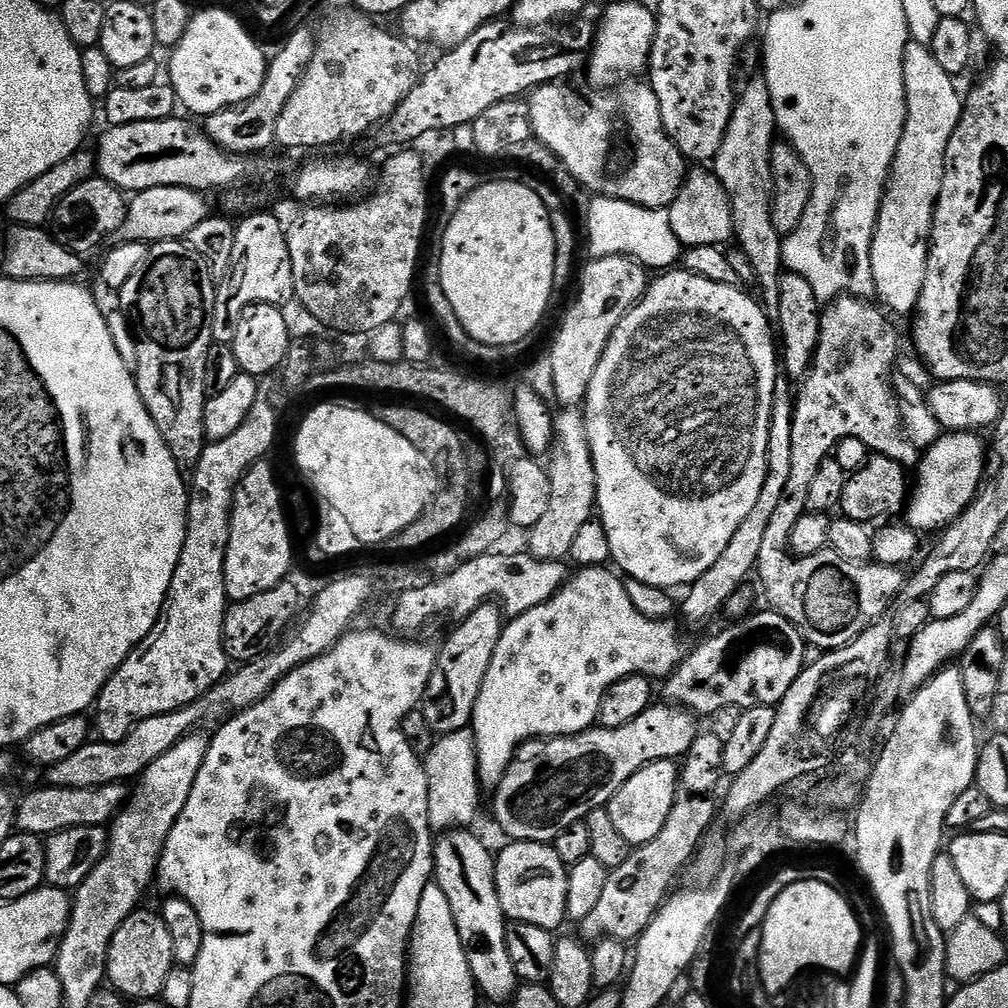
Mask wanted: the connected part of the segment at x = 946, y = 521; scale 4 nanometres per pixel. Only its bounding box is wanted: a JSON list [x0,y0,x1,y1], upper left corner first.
[906,432,986,533]

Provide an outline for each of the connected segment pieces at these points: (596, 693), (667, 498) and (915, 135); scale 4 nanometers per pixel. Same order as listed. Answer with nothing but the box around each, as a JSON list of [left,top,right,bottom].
[[470,567,686,790],[582,270,778,590],[872,43,964,313]]

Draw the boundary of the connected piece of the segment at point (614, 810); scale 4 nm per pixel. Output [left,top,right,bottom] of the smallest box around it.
[606,760,678,846]

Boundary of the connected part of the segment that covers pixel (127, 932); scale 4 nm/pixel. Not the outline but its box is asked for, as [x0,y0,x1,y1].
[107,911,174,1001]

